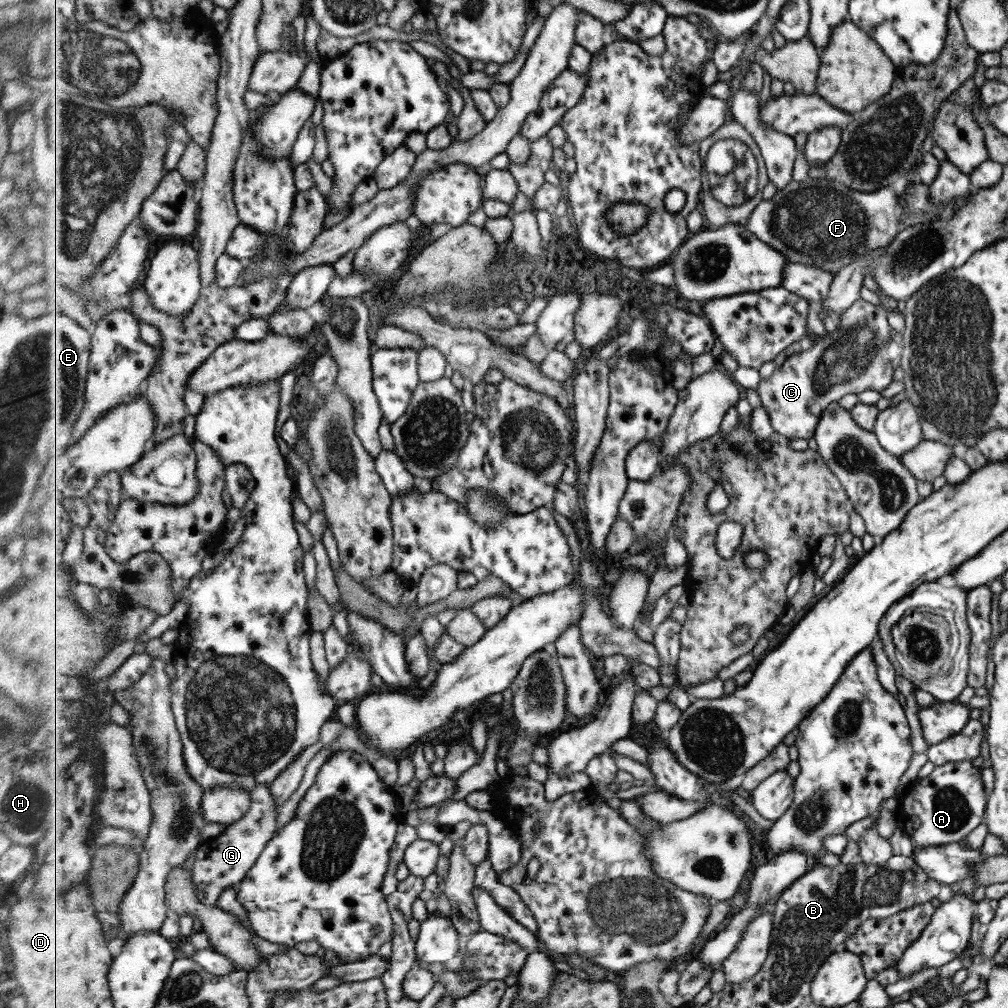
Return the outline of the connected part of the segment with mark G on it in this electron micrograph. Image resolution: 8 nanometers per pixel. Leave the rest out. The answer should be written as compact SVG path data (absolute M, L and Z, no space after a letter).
M267 784L255 787L250 792L253 806L248 814L235 824L228 825L214 839L204 841L196 850L192 873L200 901L204 905L217 905L221 893L226 888L238 886L249 870L255 866L267 843L275 836L279 812L270 787Z

